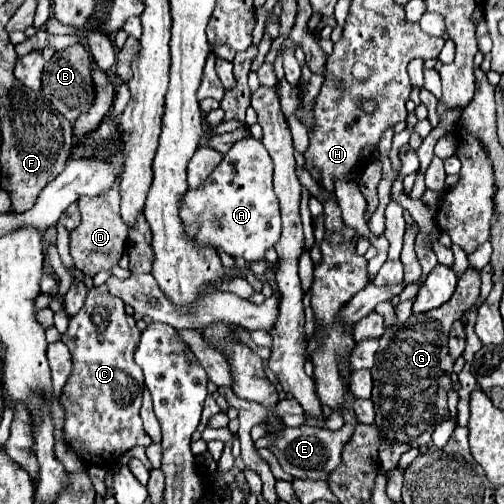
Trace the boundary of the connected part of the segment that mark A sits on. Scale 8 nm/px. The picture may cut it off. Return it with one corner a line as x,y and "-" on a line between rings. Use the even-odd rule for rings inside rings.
247,136
231,146
231,150
223,156
221,164
213,170
213,174
199,186
189,188
181,200
179,214
183,218
183,230
189,240
197,248
213,248
223,250
233,258
243,258
247,262
265,260
265,252
273,248
281,236
281,214
279,214
279,200
273,192
273,162
267,154
261,140

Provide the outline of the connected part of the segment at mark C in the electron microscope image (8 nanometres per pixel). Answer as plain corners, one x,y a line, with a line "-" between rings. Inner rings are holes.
107,286
89,290
85,306
69,318
69,330
61,336
73,356
71,376
59,396
65,410
63,440
89,462
113,466
133,446
151,444
139,416
143,372
133,360
139,336
135,318
125,312
123,300
109,294

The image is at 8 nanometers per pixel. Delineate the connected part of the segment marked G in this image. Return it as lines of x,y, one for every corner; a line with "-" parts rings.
467,268
457,282
451,300
435,310
411,314
405,324
393,324
379,338
375,366
371,368
375,390
375,426
379,430
379,462
385,472
393,470
399,456
411,448
425,450
431,444
431,434
437,424
449,418
447,392
451,390
451,374
455,360
449,354
449,334
453,322
463,316
479,298
481,272

